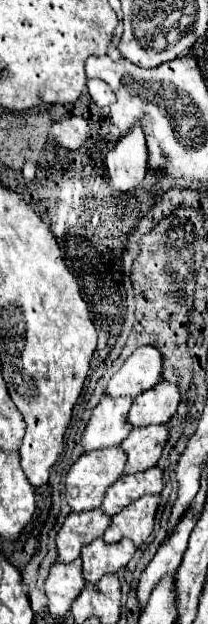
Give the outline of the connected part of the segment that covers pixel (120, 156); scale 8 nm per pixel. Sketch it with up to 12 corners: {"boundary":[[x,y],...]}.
{"boundary":[[138,125],[106,155],[118,195],[142,189],[148,169]]}

